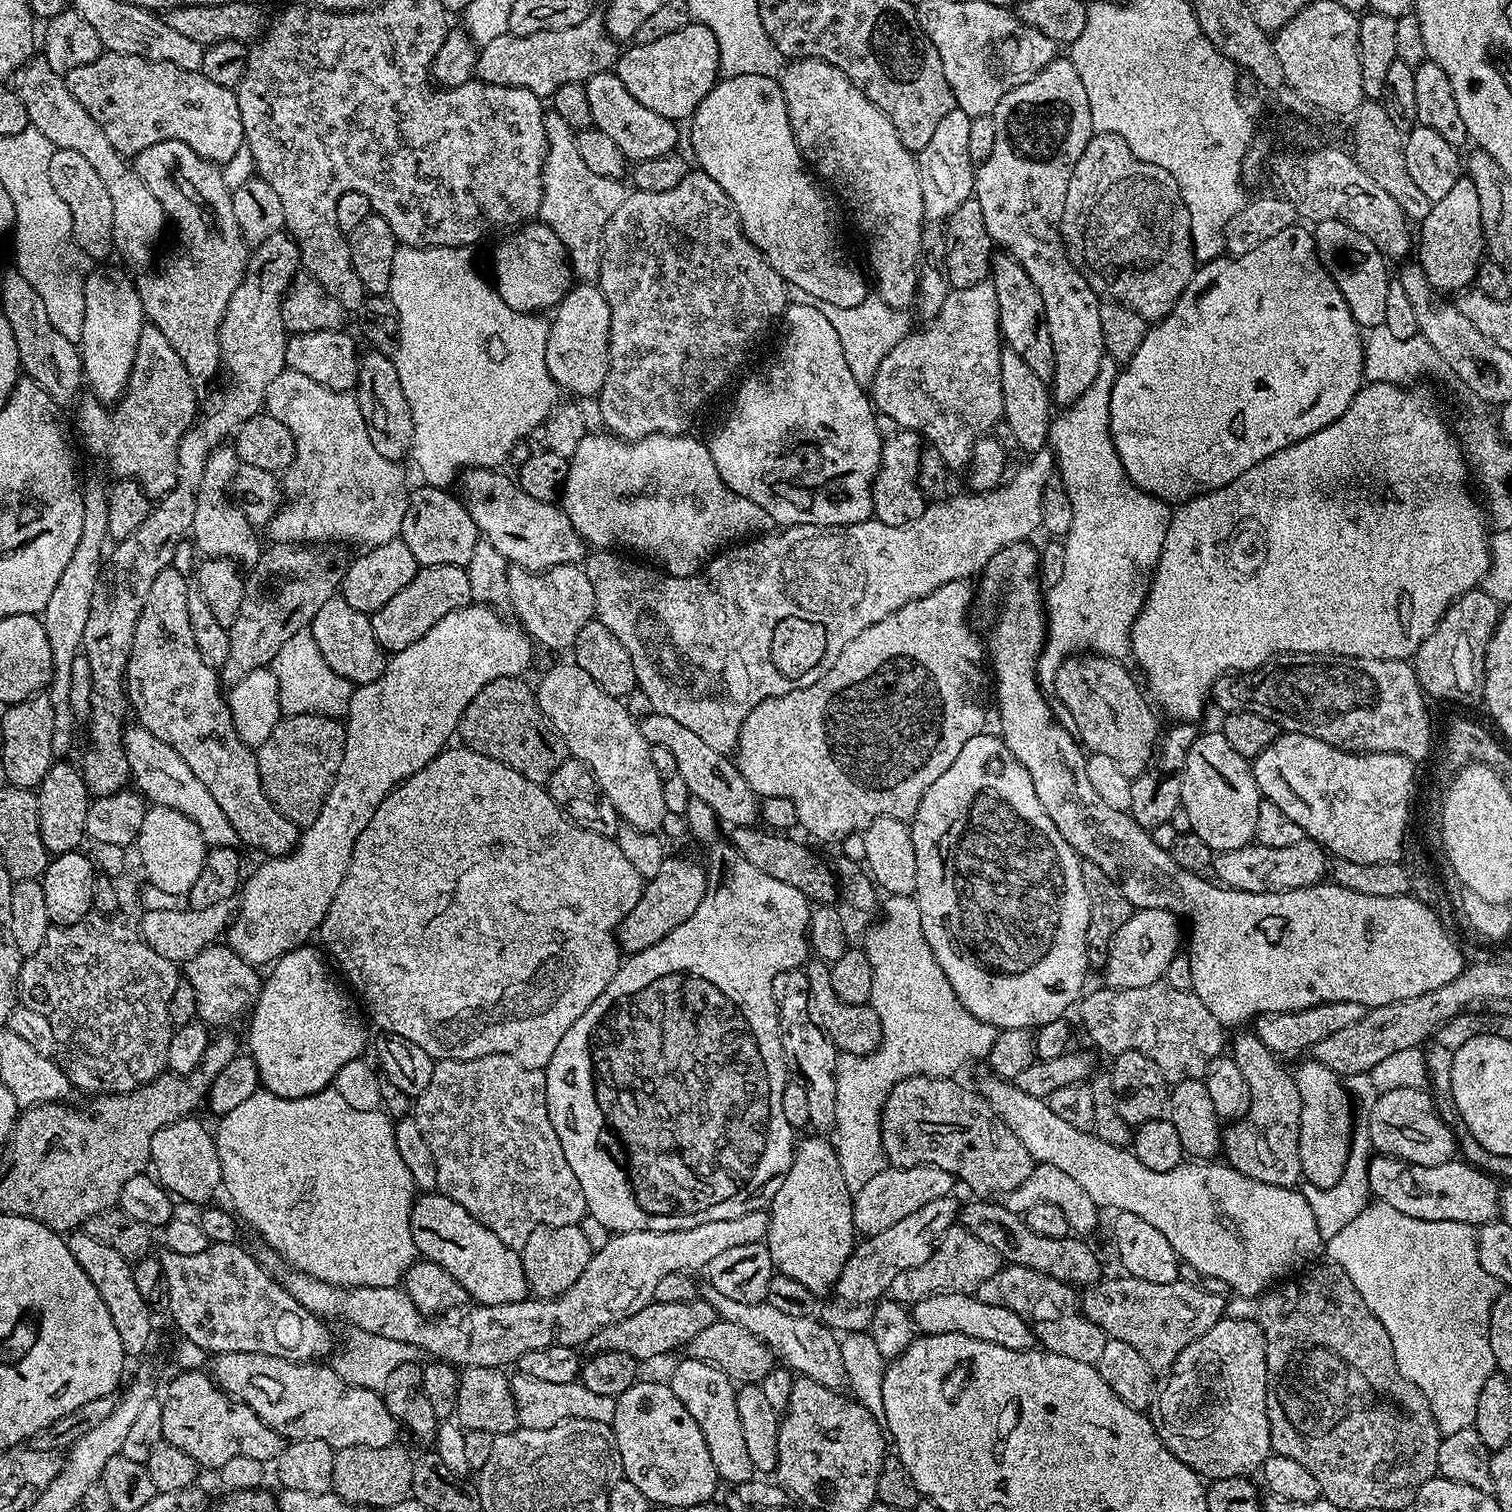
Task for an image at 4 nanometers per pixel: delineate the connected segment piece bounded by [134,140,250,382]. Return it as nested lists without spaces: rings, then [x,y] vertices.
[[[158,142],[134,157],[134,171],[162,202],[167,219],[176,223],[180,249],[161,272],[139,277],[138,289],[144,315],[151,327],[162,330],[178,350],[178,358],[193,381],[208,380],[221,371],[220,327],[230,294],[242,282],[250,255],[234,218],[232,193],[224,181],[221,165],[203,160],[186,142]]]

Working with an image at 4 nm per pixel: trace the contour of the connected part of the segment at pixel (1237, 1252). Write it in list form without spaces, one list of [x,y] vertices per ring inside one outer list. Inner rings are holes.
[[[988,1074],[978,1085],[978,1091],[999,1114],[1002,1122],[1006,1122],[1006,1126],[1018,1134],[1018,1142],[1030,1150],[1033,1161],[1058,1166],[1058,1170],[1070,1174],[1070,1178],[1074,1178],[1074,1182],[1082,1185],[1094,1198],[1097,1208],[1112,1208],[1116,1212],[1129,1212],[1138,1214],[1138,1218],[1146,1218],[1154,1230],[1162,1230],[1162,1234],[1166,1234],[1166,1242],[1170,1242],[1181,1261],[1193,1265],[1201,1277],[1213,1276],[1214,1279],[1229,1284],[1236,1291],[1233,1293],[1237,1297],[1259,1297],[1273,1282],[1283,1281],[1309,1262],[1315,1261],[1316,1251],[1319,1248],[1321,1251],[1322,1239],[1310,1203],[1295,1187],[1270,1186],[1266,1182],[1246,1178],[1246,1174],[1234,1170],[1227,1162],[1182,1162],[1174,1170],[1150,1170],[1147,1166],[1142,1166],[1142,1162],[1138,1162],[1136,1155],[1128,1148],[1102,1142],[1102,1138],[1098,1138],[1095,1132],[1083,1132],[1070,1126],[1070,1122],[1058,1118],[1058,1114],[1050,1110],[1047,1099],[1031,1097],[1013,1081]]]

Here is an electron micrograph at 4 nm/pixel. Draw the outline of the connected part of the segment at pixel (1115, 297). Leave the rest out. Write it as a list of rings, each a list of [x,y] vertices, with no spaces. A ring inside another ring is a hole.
[[[1097,132],[1086,146],[1086,150],[1082,150],[1082,158],[1078,158],[1078,166],[1074,166],[1074,174],[1070,174],[1070,190],[1066,190],[1066,206],[1060,223],[1060,234],[1064,238],[1064,248],[1072,259],[1072,265],[1080,271],[1082,278],[1086,278],[1086,282],[1096,291],[1097,296],[1125,304],[1149,322],[1162,320],[1170,314],[1170,310],[1174,310],[1182,290],[1186,290],[1190,278],[1198,267],[1196,253],[1192,251],[1190,210],[1182,198],[1182,190],[1178,190],[1178,182],[1174,182],[1174,174],[1170,174],[1170,170],[1162,170],[1162,166],[1154,166],[1154,162],[1142,162],[1142,158],[1138,158],[1132,153],[1130,146],[1126,146],[1126,138],[1118,138],[1118,134]]]

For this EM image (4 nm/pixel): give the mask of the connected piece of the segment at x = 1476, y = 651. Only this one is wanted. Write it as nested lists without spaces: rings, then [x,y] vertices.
[[[1483,587],[1471,588],[1448,607],[1446,614],[1434,626],[1432,633],[1418,646],[1414,657],[1415,680],[1433,701],[1434,699],[1453,700],[1456,704],[1464,704],[1475,696],[1477,699],[1484,674],[1484,655],[1488,649],[1490,637],[1496,633],[1496,623],[1500,621],[1501,611],[1501,605],[1497,604],[1494,598],[1490,598],[1490,594],[1486,594]]]

